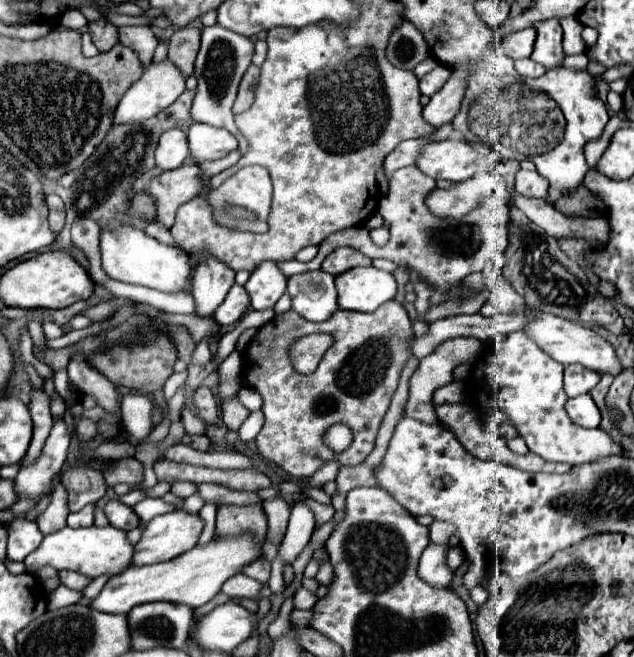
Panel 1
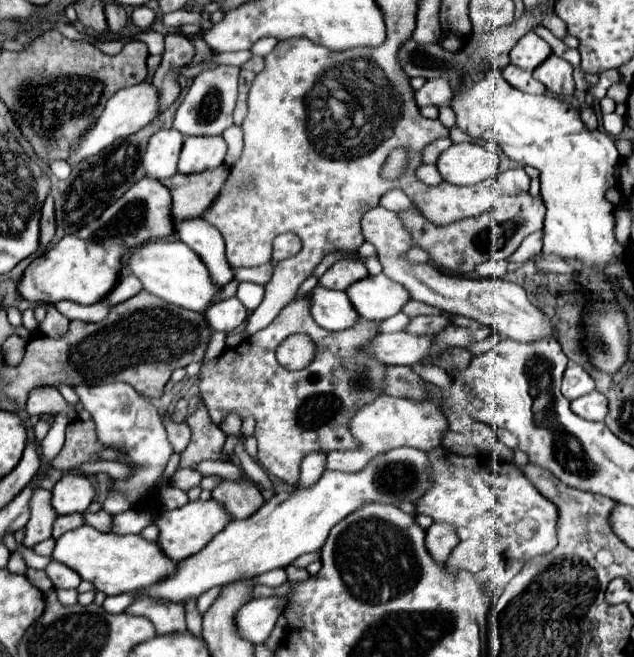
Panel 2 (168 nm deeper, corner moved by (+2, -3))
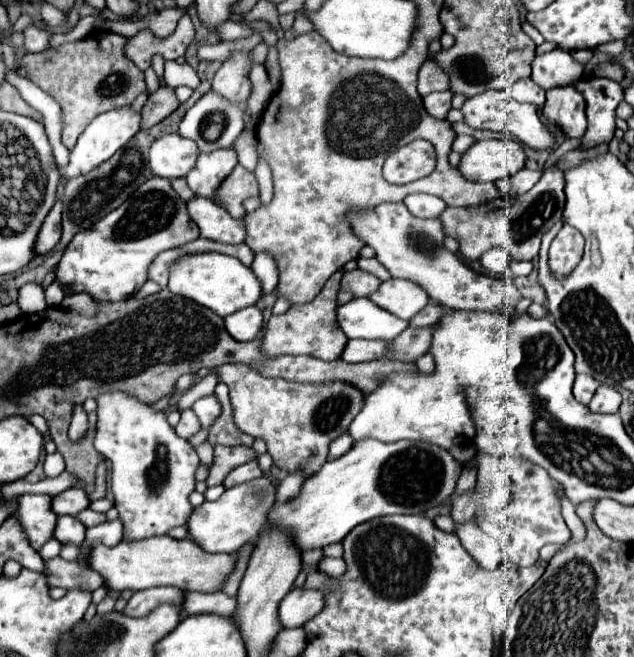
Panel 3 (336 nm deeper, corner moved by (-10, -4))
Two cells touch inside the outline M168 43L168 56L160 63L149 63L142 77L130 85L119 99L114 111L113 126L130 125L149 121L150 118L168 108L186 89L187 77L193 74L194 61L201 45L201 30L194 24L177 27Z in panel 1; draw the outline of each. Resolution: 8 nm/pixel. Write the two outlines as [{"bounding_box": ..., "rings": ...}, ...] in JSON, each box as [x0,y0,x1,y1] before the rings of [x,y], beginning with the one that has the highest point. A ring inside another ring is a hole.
[{"bounding_box":[167,24,201,76],"rings":[[[194,24],[177,27],[168,43],[167,59],[184,76],[193,74],[194,61],[201,45],[201,30]]]},{"bounding_box":[113,59,187,126],"rings":[[[168,59],[160,63],[149,63],[142,77],[130,85],[119,99],[114,111],[113,126],[130,125],[137,122],[149,121],[150,118],[168,108],[186,89],[187,76],[179,73]]]}]

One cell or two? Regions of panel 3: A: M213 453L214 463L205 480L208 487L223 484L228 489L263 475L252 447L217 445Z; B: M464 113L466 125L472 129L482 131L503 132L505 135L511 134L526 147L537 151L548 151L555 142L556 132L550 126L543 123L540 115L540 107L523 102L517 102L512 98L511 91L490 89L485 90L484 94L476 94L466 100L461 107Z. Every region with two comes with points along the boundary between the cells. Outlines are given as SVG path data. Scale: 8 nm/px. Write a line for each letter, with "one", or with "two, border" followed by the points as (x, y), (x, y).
A: two, border (256, 459), (250, 458), (238, 465), (223, 480), (223, 483)
B: one

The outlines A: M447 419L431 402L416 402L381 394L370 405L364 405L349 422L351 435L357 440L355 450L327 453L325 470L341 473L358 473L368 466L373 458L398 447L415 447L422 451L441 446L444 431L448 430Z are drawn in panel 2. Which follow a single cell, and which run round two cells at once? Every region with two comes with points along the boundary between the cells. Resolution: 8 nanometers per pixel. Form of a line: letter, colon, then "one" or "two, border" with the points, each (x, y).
A: one

